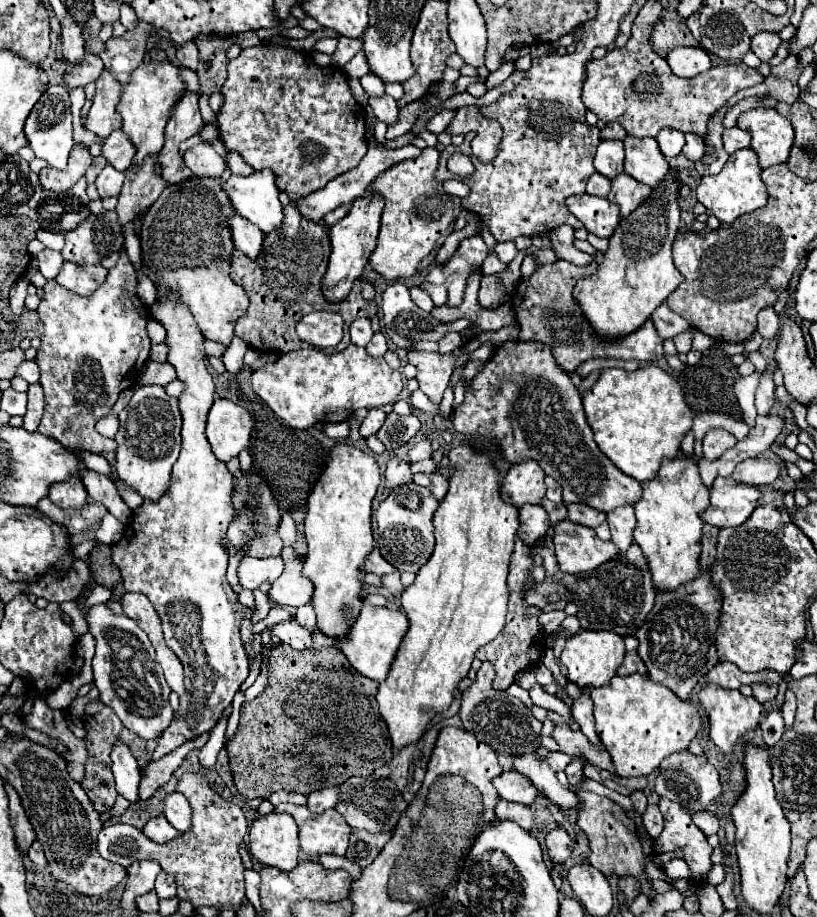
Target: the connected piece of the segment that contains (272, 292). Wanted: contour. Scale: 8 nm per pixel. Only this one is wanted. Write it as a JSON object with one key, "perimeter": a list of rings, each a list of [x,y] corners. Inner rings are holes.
{"perimeter":[[[287,204],[283,208],[283,214],[285,226],[281,226],[277,234],[267,234],[261,258],[245,258],[245,254],[241,254],[239,250],[235,250],[231,258],[231,278],[247,290],[251,302],[245,316],[237,320],[235,336],[239,336],[257,352],[287,354],[291,350],[305,348],[307,344],[297,338],[295,326],[297,318],[303,318],[313,310],[327,310],[327,306],[337,306],[339,312],[377,312],[377,302],[365,300],[361,294],[361,278],[353,282],[353,290],[345,300],[337,304],[325,300],[321,282],[327,272],[327,262],[331,254],[327,232],[319,224],[303,218],[293,204]]]}

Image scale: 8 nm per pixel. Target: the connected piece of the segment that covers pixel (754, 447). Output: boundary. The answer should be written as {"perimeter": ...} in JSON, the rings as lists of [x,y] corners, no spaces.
{"perimeter":[[[775,414],[757,416],[757,424],[755,424],[753,432],[747,438],[743,438],[741,442],[737,442],[733,448],[729,448],[721,458],[717,458],[717,460],[699,458],[697,466],[701,470],[703,484],[707,488],[711,488],[711,484],[717,476],[731,476],[731,472],[735,470],[735,466],[739,462],[767,452],[771,448],[771,444],[775,442],[775,438],[779,436],[779,432],[783,430],[783,424],[785,424],[783,418],[775,416]]]}

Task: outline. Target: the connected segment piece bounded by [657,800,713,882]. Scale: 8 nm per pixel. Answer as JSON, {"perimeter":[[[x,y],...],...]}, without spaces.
{"perimeter":[[[661,800],[659,802],[661,814],[665,818],[665,828],[661,836],[657,838],[659,852],[671,852],[675,848],[683,848],[685,862],[689,864],[693,872],[693,880],[701,882],[703,874],[711,868],[711,846],[707,842],[707,836],[693,824],[691,814],[681,808],[677,802]]]}

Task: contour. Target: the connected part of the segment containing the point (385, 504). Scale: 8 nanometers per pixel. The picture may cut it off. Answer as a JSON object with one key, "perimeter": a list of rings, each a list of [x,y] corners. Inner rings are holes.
{"perimeter":[[[401,484],[381,502],[377,510],[377,546],[381,554],[397,566],[399,572],[417,572],[421,564],[425,564],[433,552],[435,538],[433,538],[433,514],[439,502],[431,494],[429,488],[419,484]]]}

